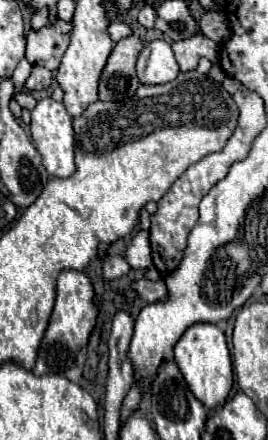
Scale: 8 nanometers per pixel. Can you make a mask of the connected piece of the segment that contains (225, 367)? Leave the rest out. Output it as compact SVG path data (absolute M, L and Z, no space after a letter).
M196 323L196 325L188 327L174 347L174 361L180 367L180 371L188 383L188 387L192 389L194 397L206 409L212 409L212 407L226 403L230 389L232 389L232 383L234 383L232 359L230 359L230 351L226 345L226 337L216 325Z

